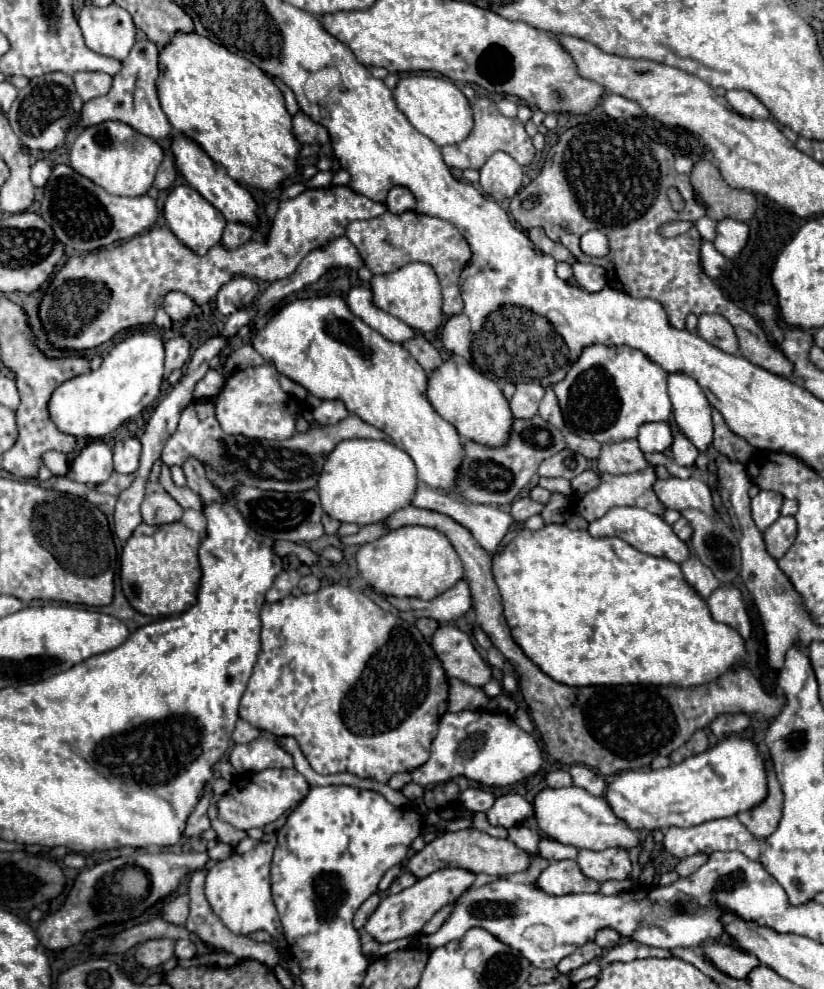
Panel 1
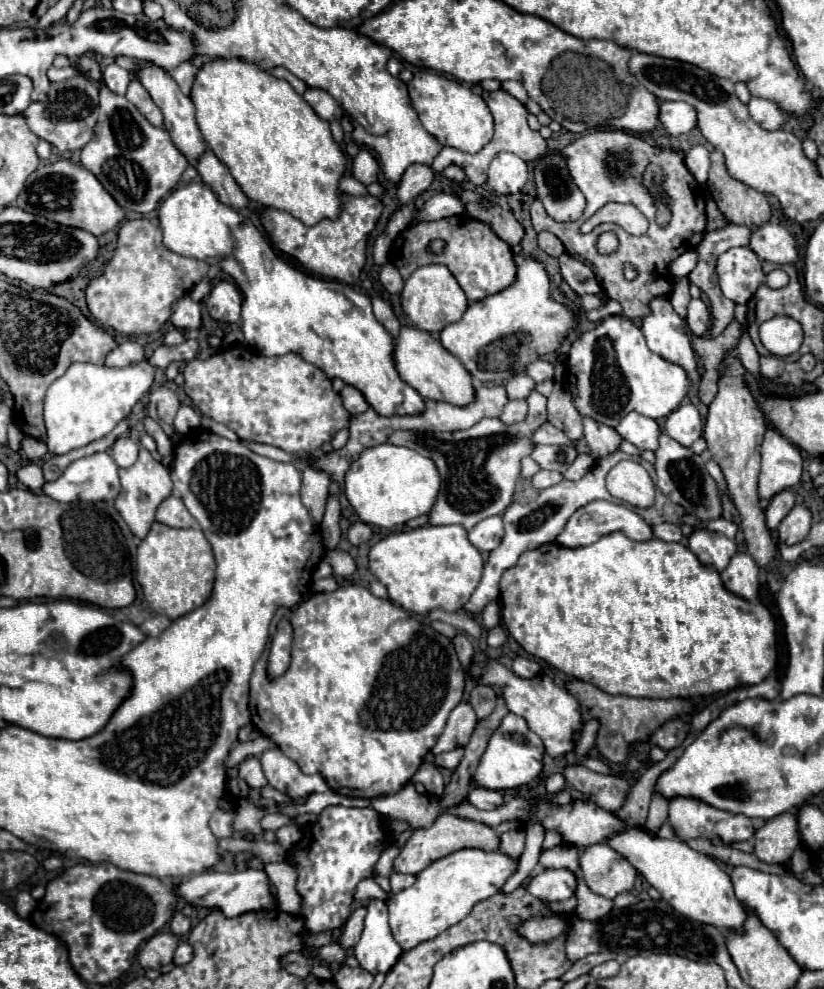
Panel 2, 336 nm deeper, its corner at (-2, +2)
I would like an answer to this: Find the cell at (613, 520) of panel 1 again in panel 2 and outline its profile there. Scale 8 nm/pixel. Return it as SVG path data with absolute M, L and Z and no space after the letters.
M592 501L590 505L584 505L582 509L578 509L570 517L564 531L556 537L556 541L564 547L586 547L586 545L596 543L602 535L608 535L608 533L614 533L614 531L622 531L626 537L630 537L634 541L648 541L648 539L654 537L652 527L630 507L608 503L608 501Z

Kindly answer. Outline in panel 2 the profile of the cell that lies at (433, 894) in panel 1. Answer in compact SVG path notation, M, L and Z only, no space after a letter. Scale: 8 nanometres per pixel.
M460 849L450 853L422 873L416 875L416 883L388 899L390 929L396 943L408 951L422 941L434 939L438 933L462 921L478 901L492 897L502 889L506 879L514 873L516 861L506 857L500 851L482 851L482 849Z

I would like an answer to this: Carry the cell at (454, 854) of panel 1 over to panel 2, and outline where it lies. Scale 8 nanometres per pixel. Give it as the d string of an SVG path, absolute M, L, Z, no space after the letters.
M442 813L432 827L428 829L416 829L414 835L406 841L406 845L402 847L400 855L394 859L394 871L398 873L410 873L410 875L418 875L422 869L426 869L430 863L434 863L440 857L446 857L458 849L466 849L466 847L474 847L474 849L482 849L482 851L498 851L500 847L500 837L496 835L496 831L484 823L476 823L476 821L466 821L448 813Z

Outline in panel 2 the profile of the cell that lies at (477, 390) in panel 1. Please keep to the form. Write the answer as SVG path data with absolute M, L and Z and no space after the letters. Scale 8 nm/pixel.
M402 327L400 337L394 345L394 361L400 377L410 387L414 387L424 399L450 401L452 405L470 405L470 401L474 401L474 385L470 371L430 333L420 331L416 327Z

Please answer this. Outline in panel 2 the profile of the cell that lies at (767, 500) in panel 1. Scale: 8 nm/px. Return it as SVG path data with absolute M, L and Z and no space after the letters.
M788 489L780 491L778 495L774 495L770 505L768 505L768 509L766 509L766 525L768 525L768 529L776 529L778 523L790 513L794 503L796 503L796 497Z

